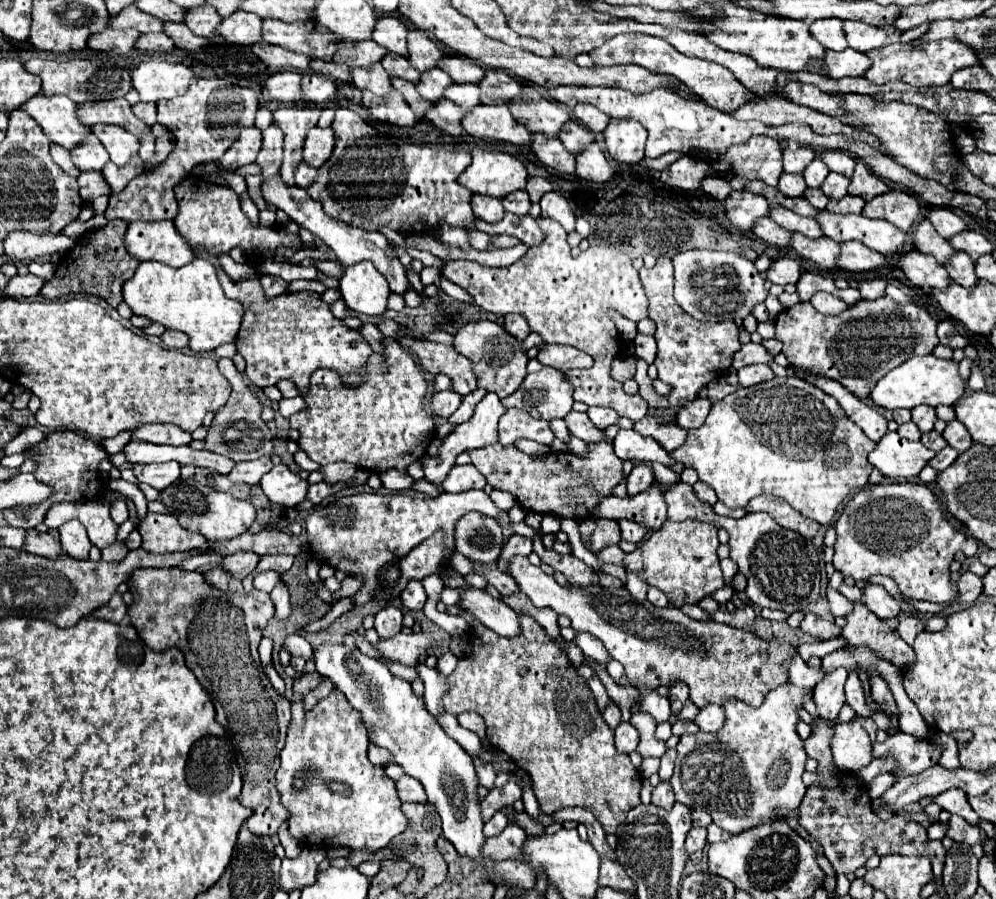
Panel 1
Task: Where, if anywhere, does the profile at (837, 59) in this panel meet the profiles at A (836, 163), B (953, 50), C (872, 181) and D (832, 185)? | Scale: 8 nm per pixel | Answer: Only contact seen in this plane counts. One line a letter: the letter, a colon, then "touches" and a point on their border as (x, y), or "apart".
A: apart
B: touches (871, 63)
C: apart
D: apart

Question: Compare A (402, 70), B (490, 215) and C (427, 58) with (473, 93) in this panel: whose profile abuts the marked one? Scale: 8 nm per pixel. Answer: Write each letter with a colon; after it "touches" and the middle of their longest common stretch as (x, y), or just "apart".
A: apart
B: apart
C: apart

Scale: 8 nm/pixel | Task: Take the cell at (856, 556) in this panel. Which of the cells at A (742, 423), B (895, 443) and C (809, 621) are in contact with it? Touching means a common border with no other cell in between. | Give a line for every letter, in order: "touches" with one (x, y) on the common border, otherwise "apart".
A: touches (859, 491)
B: touches (907, 480)
C: apart

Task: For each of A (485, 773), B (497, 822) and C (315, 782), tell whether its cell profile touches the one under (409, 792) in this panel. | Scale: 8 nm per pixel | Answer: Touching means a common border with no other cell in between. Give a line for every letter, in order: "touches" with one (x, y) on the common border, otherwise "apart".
A: apart
B: apart
C: touches (397, 793)

